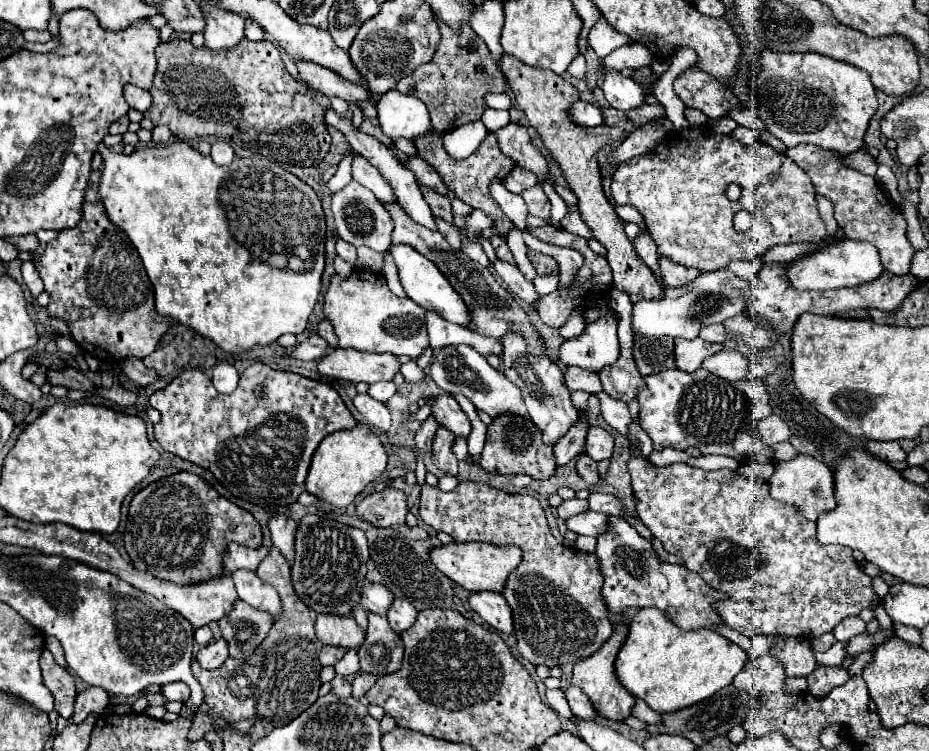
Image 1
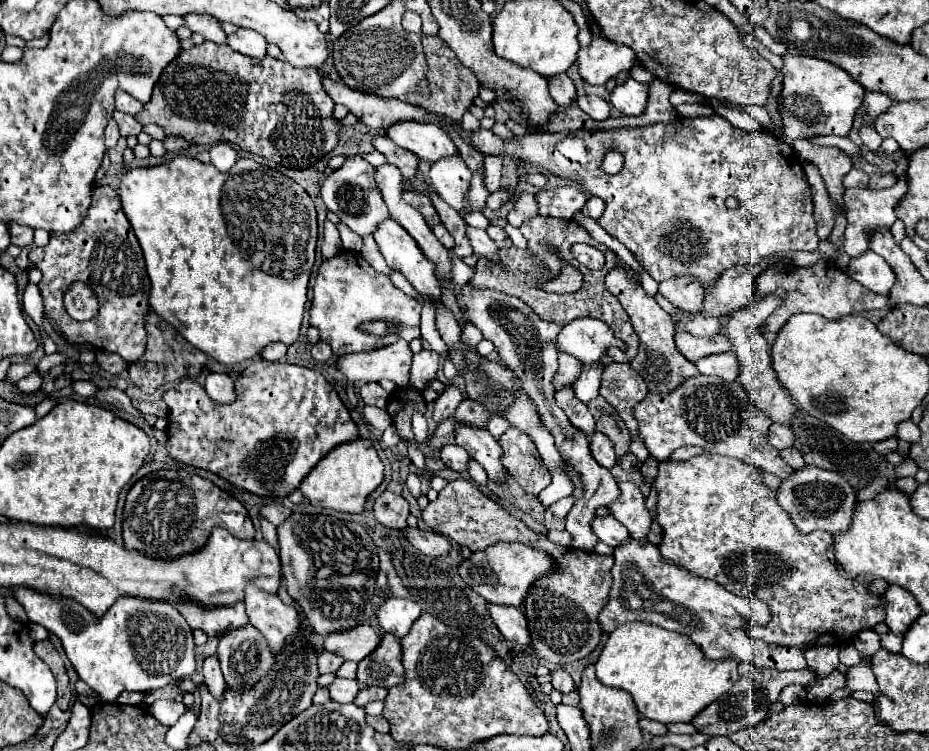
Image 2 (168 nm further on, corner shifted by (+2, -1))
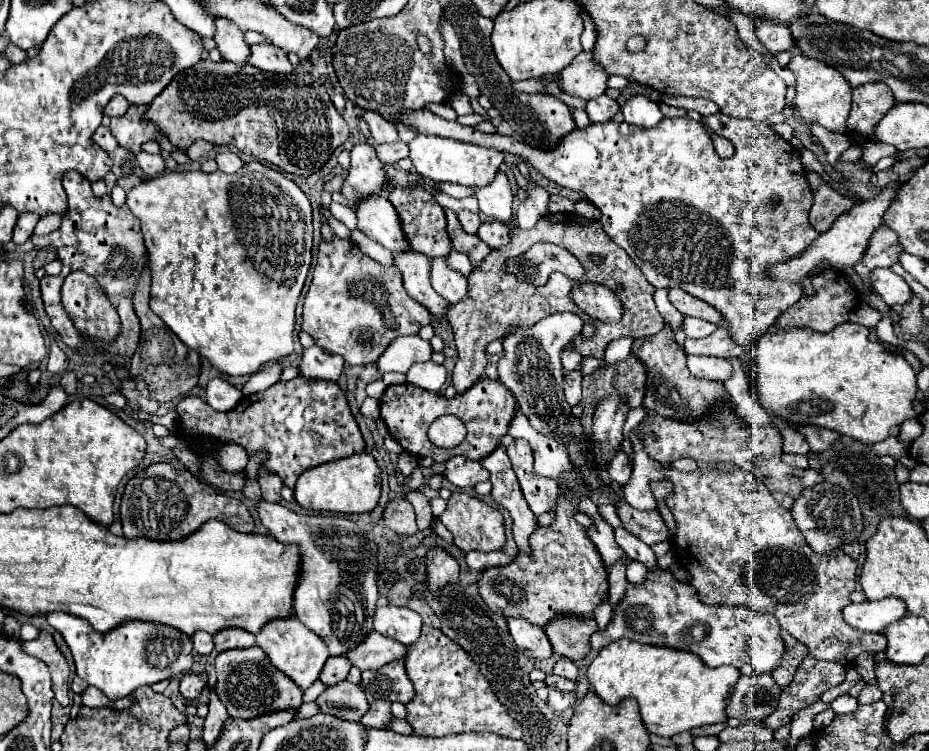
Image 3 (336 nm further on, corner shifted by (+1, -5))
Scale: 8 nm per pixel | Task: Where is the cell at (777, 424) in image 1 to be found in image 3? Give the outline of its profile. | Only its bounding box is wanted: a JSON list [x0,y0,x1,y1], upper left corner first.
[779,428,809,454]

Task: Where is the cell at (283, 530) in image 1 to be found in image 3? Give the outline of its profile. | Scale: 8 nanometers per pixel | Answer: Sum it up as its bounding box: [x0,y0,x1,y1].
[259,468,283,502]

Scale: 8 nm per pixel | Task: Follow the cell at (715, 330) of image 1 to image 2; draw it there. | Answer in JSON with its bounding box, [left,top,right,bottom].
[686,316,722,338]

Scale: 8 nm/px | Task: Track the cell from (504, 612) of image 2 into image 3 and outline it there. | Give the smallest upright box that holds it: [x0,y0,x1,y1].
[507,618,553,660]

